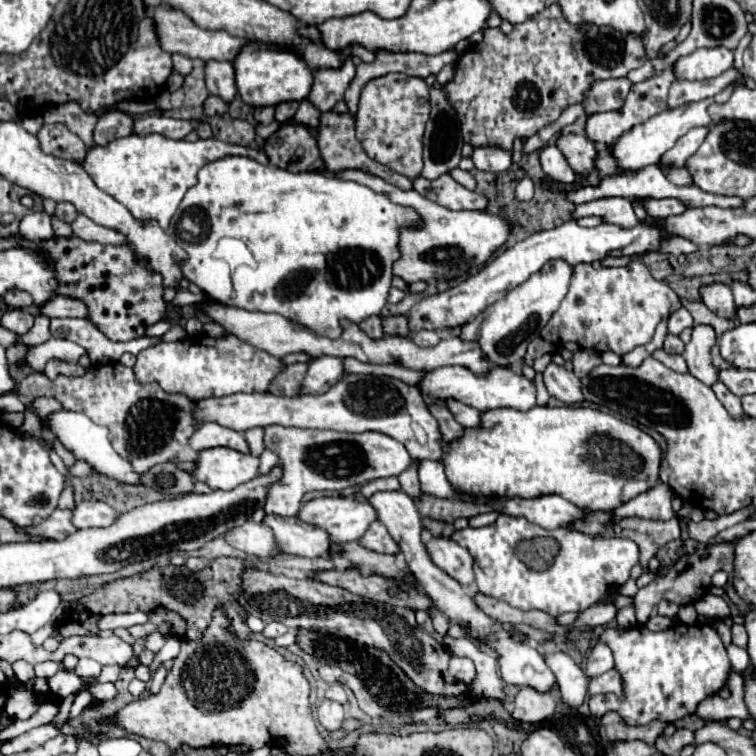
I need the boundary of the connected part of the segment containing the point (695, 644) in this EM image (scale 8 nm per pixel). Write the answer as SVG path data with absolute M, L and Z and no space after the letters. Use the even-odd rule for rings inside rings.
M641 624L629 626L629 628L611 626L599 636L599 642L607 644L613 652L615 670L621 674L625 700L621 702L615 694L597 694L597 696L589 698L589 710L597 718L601 718L605 712L613 710L631 726L649 724L653 720L677 722L689 714L695 714L697 704L703 702L707 696L717 694L725 686L727 676L731 672L731 662L727 658L725 646L723 646L719 634L715 632L715 628L709 624L691 624L691 626L675 624L663 632L651 632L649 628L645 628Z

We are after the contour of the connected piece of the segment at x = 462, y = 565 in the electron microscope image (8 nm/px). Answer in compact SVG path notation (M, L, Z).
M431 538L427 544L427 550L433 558L433 562L445 570L451 578L455 578L459 584L471 584L475 580L473 576L473 562L475 558L467 548L455 544L449 538Z

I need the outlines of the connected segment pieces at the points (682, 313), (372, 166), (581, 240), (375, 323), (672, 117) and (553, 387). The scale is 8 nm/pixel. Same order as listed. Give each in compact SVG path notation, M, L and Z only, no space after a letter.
M679 308L669 316L669 332L671 334L681 334L689 326L693 326L693 318L685 308Z
M325 112L321 116L321 124L319 124L319 136L317 136L317 142L319 142L319 150L321 150L321 158L325 162L325 168L329 172L341 172L341 170L347 170L347 168L359 168L359 170L365 170L373 176L379 176L383 180L387 180L389 184L397 186L397 188L403 188L403 190L409 190L411 188L411 180L407 176L401 176L397 174L395 170L371 160L367 156L367 152L363 150L363 146L359 144L357 136L355 136L355 120L351 114L335 114L335 112Z
M575 220L565 222L565 224L557 226L555 230L531 234L523 242L517 242L515 246L507 248L501 256L493 258L489 264L485 264L475 276L469 276L465 282L417 302L407 314L411 334L415 334L423 328L425 330L441 330L441 328L455 328L455 326L467 324L471 318L475 318L479 312L483 312L483 308L495 304L507 292L511 292L511 288L517 288L519 284L523 284L531 274L535 274L549 260L561 258L561 260L567 260L569 264L581 264L581 262L597 262L605 256L633 256L633 254L637 256L637 254L645 254L649 250L651 252L657 250L661 240L665 240L665 238L671 238L671 234L667 234L665 230L659 230L659 228L649 228L647 224L637 224L631 230L623 230L613 224L599 224L595 228L581 228Z
M369 316L367 320L359 322L359 328L363 332L367 332L369 336L373 336L373 338L379 338L383 334L383 324L381 324L381 318L379 316Z
M729 86L727 90L723 90L721 94L717 94L715 98L709 98L709 100L701 100L701 102L691 102L691 104L685 104L681 108L675 108L675 110L663 110L655 116L651 116L647 122L643 124L637 124L635 128L631 128L629 132L625 132L619 140L615 140L615 144L609 144L609 146L601 146L597 152L599 152L599 160L595 160L595 172L591 172L591 176L579 176L575 178L575 184L555 184L555 180L551 178L545 178L541 184L553 192L563 192L563 194L569 194L569 192L575 192L579 188L585 188L585 186L597 186L603 178L609 178L609 176L619 176L619 174L625 174L625 172L639 172L641 168L645 166L651 166L651 164L657 164L659 158L669 150L673 148L673 144L683 136L687 134L691 128L695 126L711 126L711 118L707 114L707 108L709 104L713 102L725 102L729 100L733 92L733 86Z
M551 362L551 364L545 368L543 378L545 378L545 386L547 386L547 390L549 390L551 396L559 398L559 400L565 402L565 404L583 402L581 382L579 382L579 378L577 378L573 372L569 372L567 368L557 366L555 362Z

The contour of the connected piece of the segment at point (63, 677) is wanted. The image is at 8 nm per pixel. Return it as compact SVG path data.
M59 670L53 678L49 678L49 688L51 688L51 692L55 692L57 696L67 698L67 696L71 696L71 694L79 694L79 692L85 688L85 682L83 682L83 678L79 678L79 676L73 674L73 672Z

